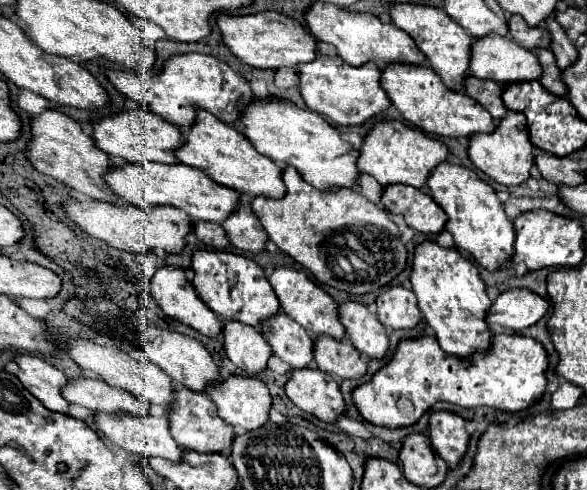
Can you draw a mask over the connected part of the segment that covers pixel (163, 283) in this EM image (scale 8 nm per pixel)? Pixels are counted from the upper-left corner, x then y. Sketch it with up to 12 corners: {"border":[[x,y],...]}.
{"border":[[158,268],[152,298],[166,316],[216,338],[224,322],[184,268]]}

